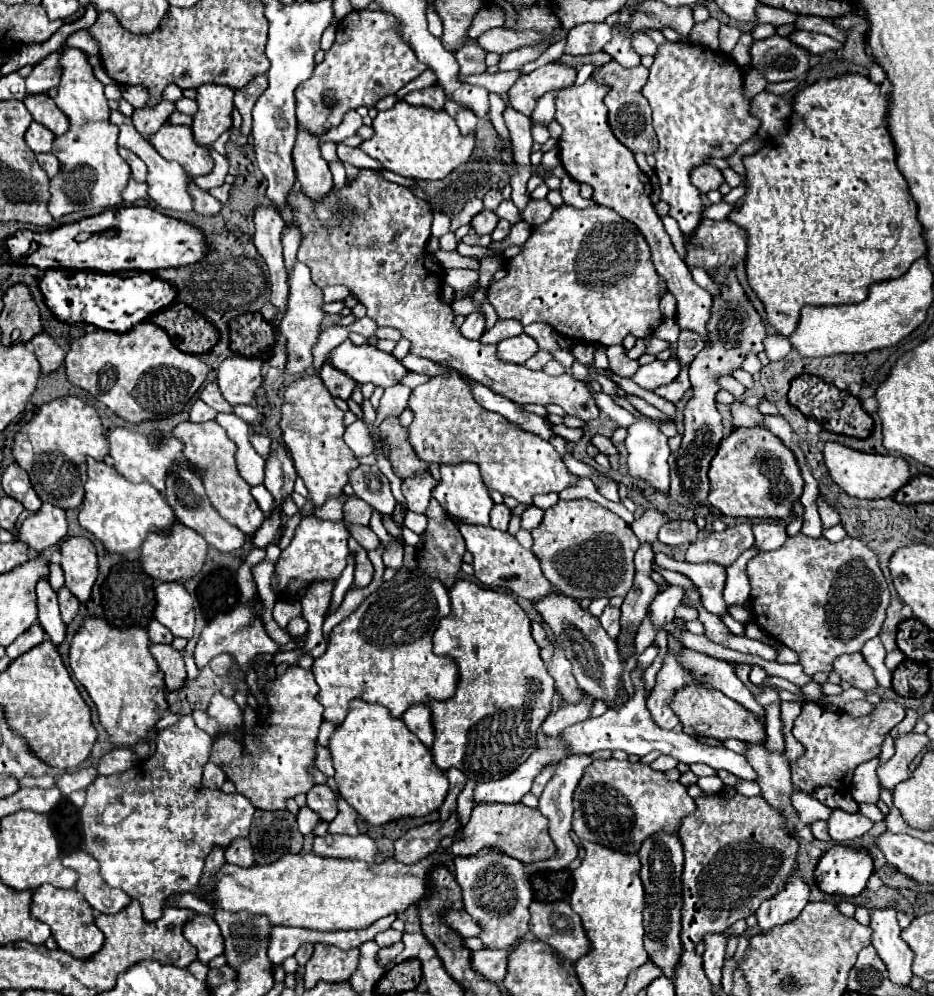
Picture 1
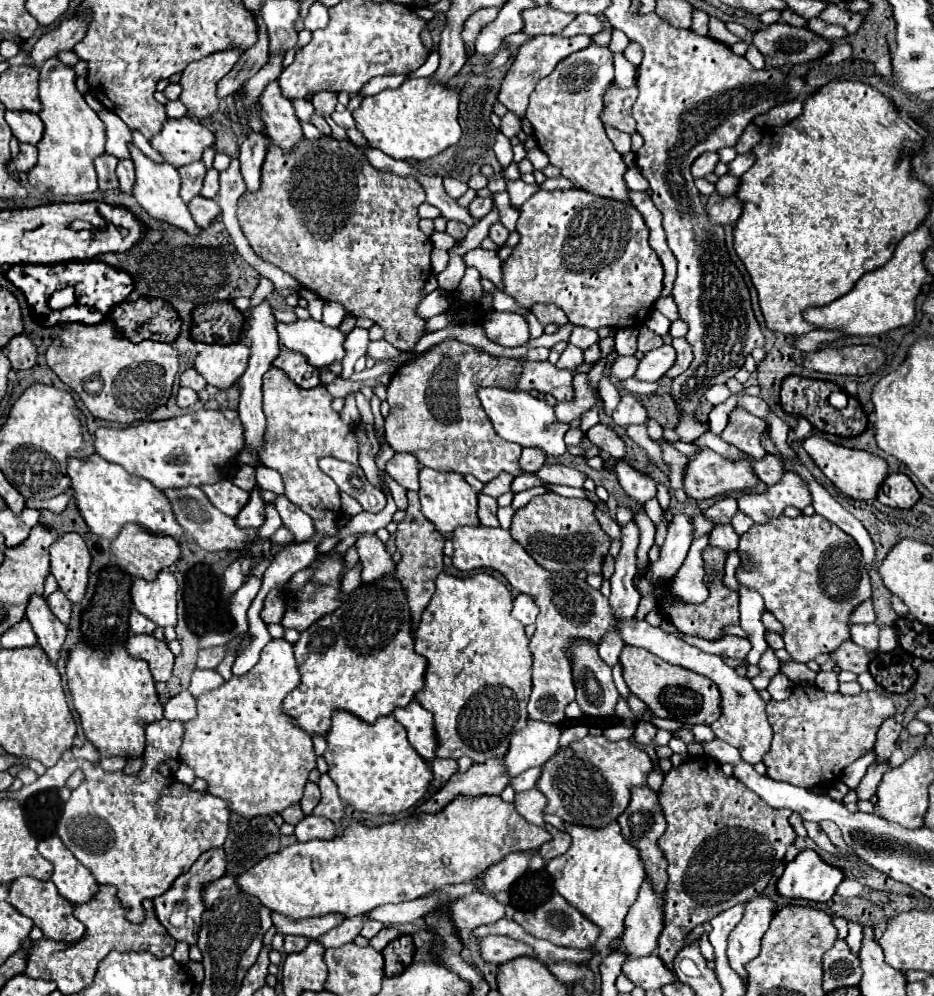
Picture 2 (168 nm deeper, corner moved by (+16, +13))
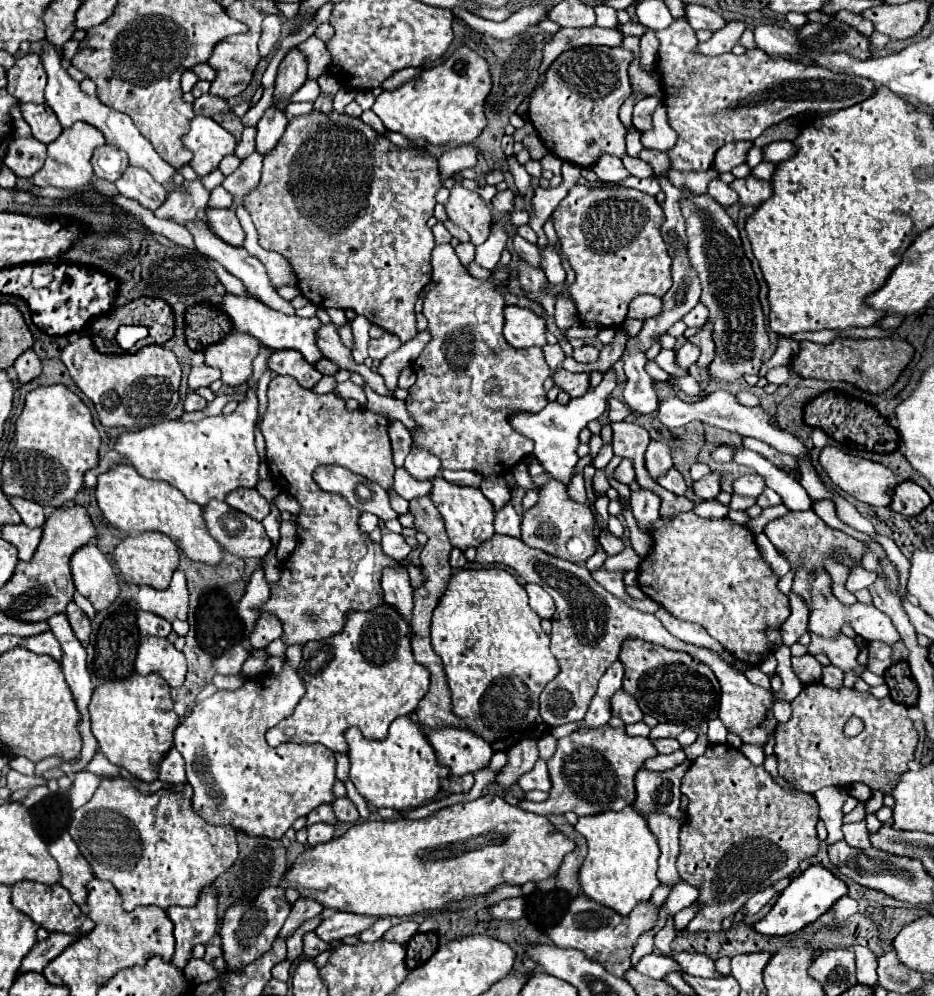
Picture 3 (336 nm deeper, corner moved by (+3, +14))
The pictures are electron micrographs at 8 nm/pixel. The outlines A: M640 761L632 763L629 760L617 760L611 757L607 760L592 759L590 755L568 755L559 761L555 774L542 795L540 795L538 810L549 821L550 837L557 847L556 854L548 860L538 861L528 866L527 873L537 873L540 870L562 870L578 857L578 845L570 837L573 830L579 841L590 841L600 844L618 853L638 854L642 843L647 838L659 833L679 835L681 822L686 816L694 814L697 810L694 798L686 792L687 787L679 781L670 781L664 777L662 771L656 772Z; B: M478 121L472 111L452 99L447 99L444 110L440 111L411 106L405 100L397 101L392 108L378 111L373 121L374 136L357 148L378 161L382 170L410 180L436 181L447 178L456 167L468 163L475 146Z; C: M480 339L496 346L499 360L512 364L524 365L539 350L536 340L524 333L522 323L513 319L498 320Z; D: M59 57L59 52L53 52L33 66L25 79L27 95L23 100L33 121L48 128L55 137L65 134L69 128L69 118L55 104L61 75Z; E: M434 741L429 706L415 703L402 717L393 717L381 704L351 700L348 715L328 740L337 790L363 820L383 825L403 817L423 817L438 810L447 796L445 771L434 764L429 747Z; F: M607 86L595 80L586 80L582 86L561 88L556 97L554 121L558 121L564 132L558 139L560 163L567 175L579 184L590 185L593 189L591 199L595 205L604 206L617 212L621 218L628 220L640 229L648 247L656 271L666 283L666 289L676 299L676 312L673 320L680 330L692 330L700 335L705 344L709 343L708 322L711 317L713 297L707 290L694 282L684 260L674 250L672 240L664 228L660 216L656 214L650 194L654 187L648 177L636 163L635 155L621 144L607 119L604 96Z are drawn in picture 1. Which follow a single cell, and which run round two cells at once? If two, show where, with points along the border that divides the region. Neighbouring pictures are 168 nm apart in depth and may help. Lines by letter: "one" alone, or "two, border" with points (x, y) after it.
A: two, border (592, 760), (583, 770), (573, 792), (572, 829)
B: two, border (444, 110), (463, 134), (471, 133), (474, 135)
C: two, border (523, 333), (505, 337), (496, 346)
D: two, border (56, 89), (52, 88), (40, 93), (27, 94)
E: two, border (401, 717), (404, 723), (428, 747)
F: one

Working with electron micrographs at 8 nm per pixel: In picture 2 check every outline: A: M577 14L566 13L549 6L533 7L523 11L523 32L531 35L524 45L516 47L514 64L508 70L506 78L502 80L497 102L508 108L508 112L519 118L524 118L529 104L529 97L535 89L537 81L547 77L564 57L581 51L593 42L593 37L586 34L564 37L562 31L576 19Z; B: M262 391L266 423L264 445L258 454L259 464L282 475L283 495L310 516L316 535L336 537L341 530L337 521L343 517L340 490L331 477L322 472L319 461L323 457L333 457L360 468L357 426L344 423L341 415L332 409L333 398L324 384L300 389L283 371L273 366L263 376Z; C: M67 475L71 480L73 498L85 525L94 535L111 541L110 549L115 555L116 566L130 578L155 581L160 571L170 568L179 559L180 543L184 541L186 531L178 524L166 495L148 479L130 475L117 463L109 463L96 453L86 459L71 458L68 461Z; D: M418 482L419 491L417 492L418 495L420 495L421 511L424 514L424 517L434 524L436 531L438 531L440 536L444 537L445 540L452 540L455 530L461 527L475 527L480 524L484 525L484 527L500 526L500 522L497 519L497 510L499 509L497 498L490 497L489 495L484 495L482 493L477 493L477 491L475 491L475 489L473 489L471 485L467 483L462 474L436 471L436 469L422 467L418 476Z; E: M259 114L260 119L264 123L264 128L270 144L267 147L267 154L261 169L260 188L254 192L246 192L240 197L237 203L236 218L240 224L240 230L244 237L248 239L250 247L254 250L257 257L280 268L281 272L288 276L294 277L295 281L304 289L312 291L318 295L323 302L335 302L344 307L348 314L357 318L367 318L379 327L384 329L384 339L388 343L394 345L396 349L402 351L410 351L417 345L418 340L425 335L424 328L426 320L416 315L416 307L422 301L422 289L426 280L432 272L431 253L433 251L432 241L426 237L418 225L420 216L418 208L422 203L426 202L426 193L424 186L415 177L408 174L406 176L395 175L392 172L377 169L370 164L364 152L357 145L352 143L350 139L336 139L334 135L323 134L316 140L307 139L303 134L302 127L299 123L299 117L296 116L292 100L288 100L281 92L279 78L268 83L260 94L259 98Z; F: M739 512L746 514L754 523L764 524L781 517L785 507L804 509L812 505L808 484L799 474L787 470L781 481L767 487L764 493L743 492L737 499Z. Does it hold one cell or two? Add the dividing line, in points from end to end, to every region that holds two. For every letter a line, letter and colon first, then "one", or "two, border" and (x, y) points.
A: two, border (561, 34), (539, 34), (531, 37)
B: one
C: two, border (111, 542), (119, 531), (131, 522), (156, 534), (169, 535), (179, 544)
D: two, border (479, 494), (477, 496), (476, 513), (481, 523)
E: two, border (304, 136), (292, 150), (288, 151), (282, 150), (274, 143), (270, 143)
F: one

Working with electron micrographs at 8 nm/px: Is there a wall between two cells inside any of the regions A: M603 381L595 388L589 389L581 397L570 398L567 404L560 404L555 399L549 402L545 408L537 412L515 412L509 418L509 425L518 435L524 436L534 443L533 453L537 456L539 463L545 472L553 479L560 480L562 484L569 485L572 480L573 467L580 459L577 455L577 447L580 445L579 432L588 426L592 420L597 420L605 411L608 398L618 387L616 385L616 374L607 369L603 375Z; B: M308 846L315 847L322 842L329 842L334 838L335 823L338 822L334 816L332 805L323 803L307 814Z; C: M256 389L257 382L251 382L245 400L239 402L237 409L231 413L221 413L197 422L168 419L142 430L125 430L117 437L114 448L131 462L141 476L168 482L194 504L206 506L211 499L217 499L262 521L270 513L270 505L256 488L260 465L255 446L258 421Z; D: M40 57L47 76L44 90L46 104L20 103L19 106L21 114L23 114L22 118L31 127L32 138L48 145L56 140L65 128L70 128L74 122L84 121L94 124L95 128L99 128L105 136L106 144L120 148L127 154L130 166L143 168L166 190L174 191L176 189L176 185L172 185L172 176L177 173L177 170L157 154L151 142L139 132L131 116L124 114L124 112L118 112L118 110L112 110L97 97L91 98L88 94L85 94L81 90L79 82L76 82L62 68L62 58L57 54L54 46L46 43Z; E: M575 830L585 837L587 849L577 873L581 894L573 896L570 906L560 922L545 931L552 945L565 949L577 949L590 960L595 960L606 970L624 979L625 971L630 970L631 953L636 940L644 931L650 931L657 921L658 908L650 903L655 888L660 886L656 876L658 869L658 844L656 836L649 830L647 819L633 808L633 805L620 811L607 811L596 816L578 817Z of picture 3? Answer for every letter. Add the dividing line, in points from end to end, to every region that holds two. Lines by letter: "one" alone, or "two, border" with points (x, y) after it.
A: one
B: two, border (334, 824), (327, 821), (317, 821), (307, 827)
C: two, border (255, 487), (236, 487), (225, 496), (224, 500)
D: two, border (45, 104), (50, 107), (63, 129)
E: two, border (581, 894), (605, 905), (622, 916), (626, 916), (640, 902), (649, 901)

